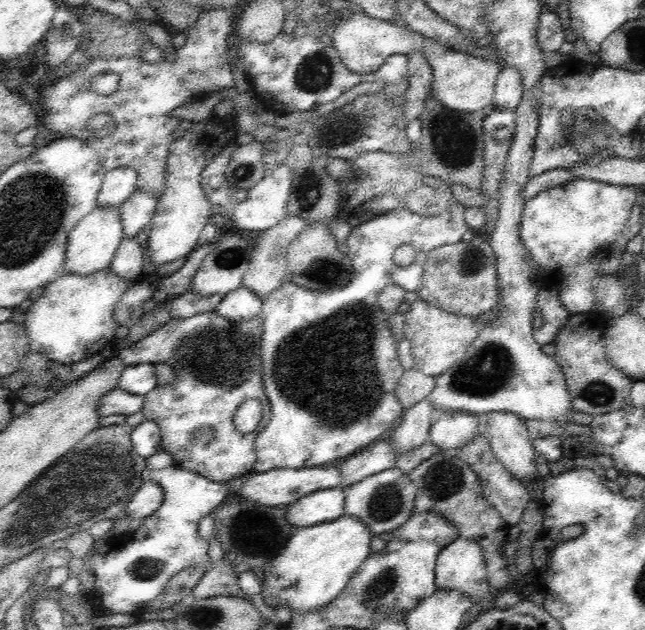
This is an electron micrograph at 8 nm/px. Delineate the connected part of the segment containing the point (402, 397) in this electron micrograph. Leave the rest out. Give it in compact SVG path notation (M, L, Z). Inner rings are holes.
M412 367L405 370L395 388L396 397L401 402L404 410L413 404L426 399L435 387L436 377L428 376Z

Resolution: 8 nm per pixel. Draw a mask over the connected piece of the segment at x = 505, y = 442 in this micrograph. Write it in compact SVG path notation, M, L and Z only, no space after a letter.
M494 411L484 414L488 441L498 461L530 485L537 471L534 460L535 448L528 436L526 419L510 411Z

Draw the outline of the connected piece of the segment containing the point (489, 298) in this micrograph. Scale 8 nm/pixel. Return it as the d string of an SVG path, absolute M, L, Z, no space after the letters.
M476 237L470 243L461 241L430 250L416 292L427 304L460 317L474 318L496 309L500 291L492 246Z

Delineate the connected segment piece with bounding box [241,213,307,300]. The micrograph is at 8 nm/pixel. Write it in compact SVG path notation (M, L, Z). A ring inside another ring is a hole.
M286 213L276 225L264 230L256 244L253 244L252 260L250 266L243 276L242 285L254 290L263 300L272 294L278 286L284 283L284 276L287 275L287 250L290 244L301 234L307 222L300 216Z

